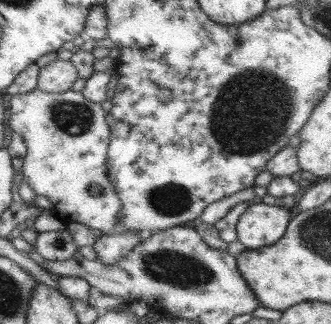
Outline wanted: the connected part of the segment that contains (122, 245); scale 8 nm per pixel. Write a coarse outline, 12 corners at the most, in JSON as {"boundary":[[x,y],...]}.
{"boundary":[[126,232],[100,236],[96,261],[118,265],[144,238]]}

